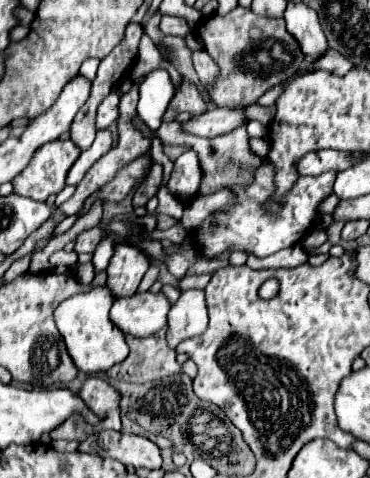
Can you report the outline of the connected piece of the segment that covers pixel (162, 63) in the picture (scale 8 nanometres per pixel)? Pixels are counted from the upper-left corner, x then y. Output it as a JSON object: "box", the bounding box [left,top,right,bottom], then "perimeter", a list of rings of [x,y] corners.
{"box":[131,28,182,88],"perimeter":[[[144,28],[144,34],[139,46],[139,59],[137,58],[133,66],[135,70],[132,70],[131,79],[135,80],[156,68],[167,69],[174,86],[176,88],[179,86],[182,77],[170,62],[162,58],[155,44],[146,34]]]}

